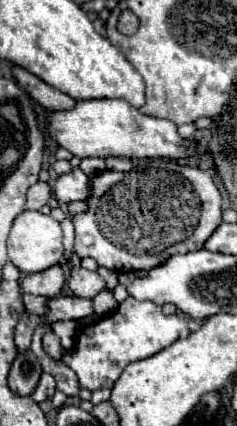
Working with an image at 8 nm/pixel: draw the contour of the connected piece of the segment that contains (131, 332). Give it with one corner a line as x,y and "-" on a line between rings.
126,298
112,316
86,326
80,332
74,350
66,352
62,356
62,362
76,372
82,388
112,388
108,386
108,382
116,382
128,364
150,358
176,340
186,338
188,334
190,330
186,326
186,318
180,312
176,312
174,316
164,316
162,308
150,300
138,302
134,298

